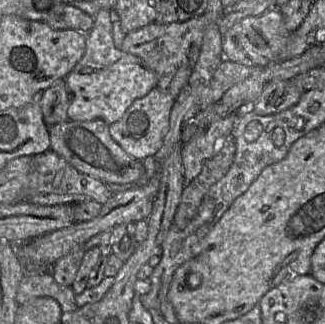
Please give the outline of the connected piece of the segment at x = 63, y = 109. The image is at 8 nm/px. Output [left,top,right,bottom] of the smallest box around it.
[41,79,70,125]

